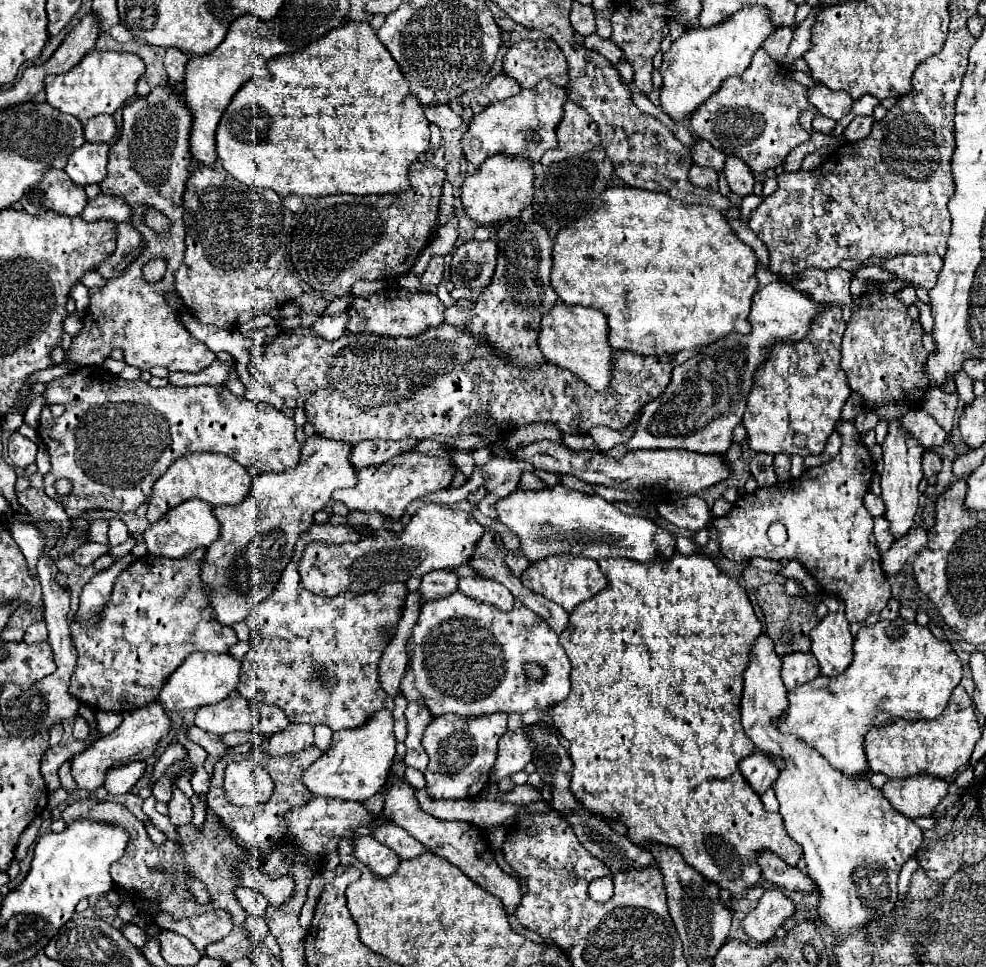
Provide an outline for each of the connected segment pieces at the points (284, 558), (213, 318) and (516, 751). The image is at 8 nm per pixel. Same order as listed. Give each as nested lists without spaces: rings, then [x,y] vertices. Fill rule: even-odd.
[[[313,435],[305,441],[297,467],[281,473],[265,471],[253,478],[251,493],[243,503],[213,509],[213,515],[221,525],[221,535],[205,553],[205,559],[201,563],[201,581],[219,623],[233,625],[237,621],[243,621],[251,609],[255,609],[261,601],[265,601],[265,597],[269,597],[269,593],[273,593],[273,585],[277,585],[281,569],[285,569],[285,565],[289,563],[297,539],[301,537],[303,529],[309,529],[309,525],[313,525],[313,515],[325,509],[335,489],[353,487],[357,483],[349,453],[351,445]]]
[[[217,159],[213,165],[195,167],[187,181],[183,207],[187,249],[175,273],[175,287],[201,323],[239,331],[255,317],[301,297],[303,289],[289,261],[293,213],[275,191],[249,189],[225,173]]]
[[[519,729],[515,733],[507,731],[499,739],[499,753],[491,777],[499,781],[503,777],[511,777],[515,771],[523,771],[533,757],[533,749],[535,745],[525,737],[525,729]]]

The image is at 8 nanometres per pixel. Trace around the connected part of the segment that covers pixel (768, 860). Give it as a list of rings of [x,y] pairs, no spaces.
[[[773,851],[757,853],[757,865],[761,867],[763,879],[769,883],[775,883],[787,891],[813,891],[815,893],[815,883],[807,875],[803,875],[797,867],[787,865]]]

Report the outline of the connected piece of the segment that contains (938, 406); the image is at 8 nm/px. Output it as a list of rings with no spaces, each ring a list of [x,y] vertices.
[[[929,389],[925,399],[921,399],[921,405],[933,415],[933,419],[945,429],[951,431],[953,429],[953,415],[957,409],[957,401],[959,395],[957,393],[945,393],[941,389]]]

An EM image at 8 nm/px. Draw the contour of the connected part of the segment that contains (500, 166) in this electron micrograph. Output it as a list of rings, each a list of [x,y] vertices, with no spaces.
[[[489,157],[475,175],[463,181],[461,199],[469,217],[479,221],[479,225],[491,225],[501,219],[517,217],[523,209],[531,205],[533,199],[533,161],[525,161],[523,157]]]

